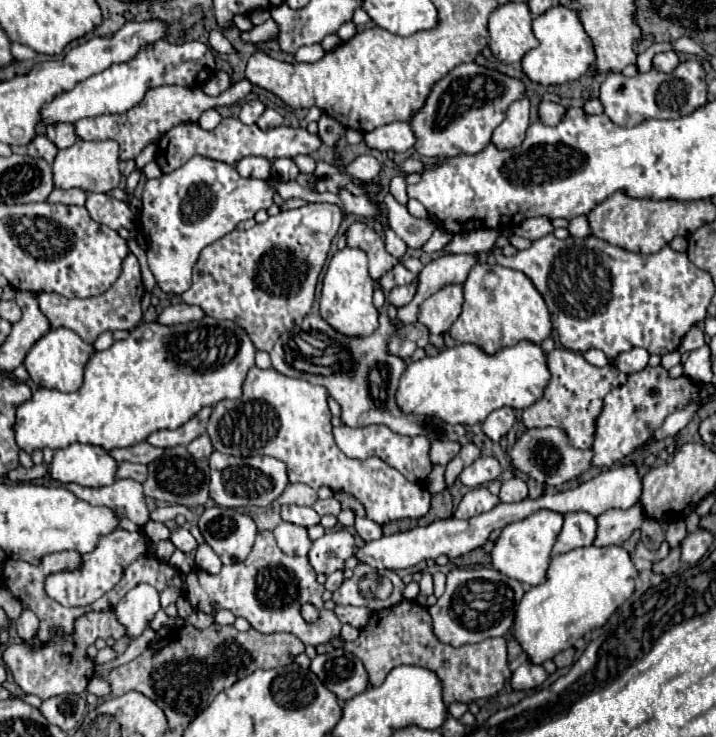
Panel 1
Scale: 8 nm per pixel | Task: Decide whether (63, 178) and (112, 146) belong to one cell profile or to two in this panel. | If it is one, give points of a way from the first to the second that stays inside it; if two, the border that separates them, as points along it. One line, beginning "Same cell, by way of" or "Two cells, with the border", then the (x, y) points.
Same cell, by way of (93, 166)

